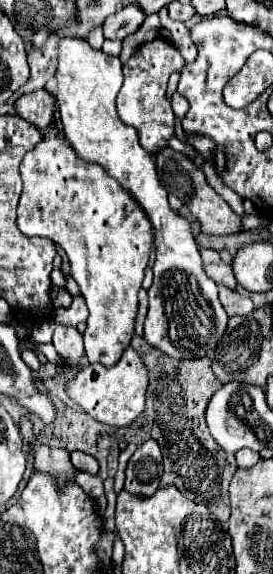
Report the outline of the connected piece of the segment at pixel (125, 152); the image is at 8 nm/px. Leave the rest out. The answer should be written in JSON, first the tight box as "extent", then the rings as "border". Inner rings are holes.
{"extent":[54,36,228,358],"border":[[[62,36],[58,40],[56,80],[58,80],[58,88],[56,88],[54,96],[56,96],[58,106],[60,106],[60,118],[62,118],[64,134],[72,142],[78,156],[82,156],[84,160],[90,160],[90,162],[102,164],[102,168],[106,168],[106,172],[112,178],[116,178],[128,192],[132,192],[132,196],[138,200],[138,204],[142,204],[142,208],[146,208],[146,214],[150,216],[150,222],[154,224],[156,262],[152,268],[154,270],[154,284],[148,290],[148,316],[144,322],[146,342],[152,344],[154,348],[166,352],[168,356],[174,356],[174,358],[186,358],[186,356],[188,358],[202,358],[202,356],[212,358],[214,348],[216,348],[218,340],[222,338],[222,332],[226,330],[228,314],[218,300],[216,284],[206,276],[206,272],[202,268],[198,244],[190,232],[188,220],[184,220],[180,214],[176,214],[168,204],[168,192],[156,176],[154,156],[148,154],[140,146],[136,130],[132,126],[126,126],[116,114],[114,100],[116,100],[116,94],[120,92],[120,86],[124,82],[120,58],[92,48],[84,38]]]}

